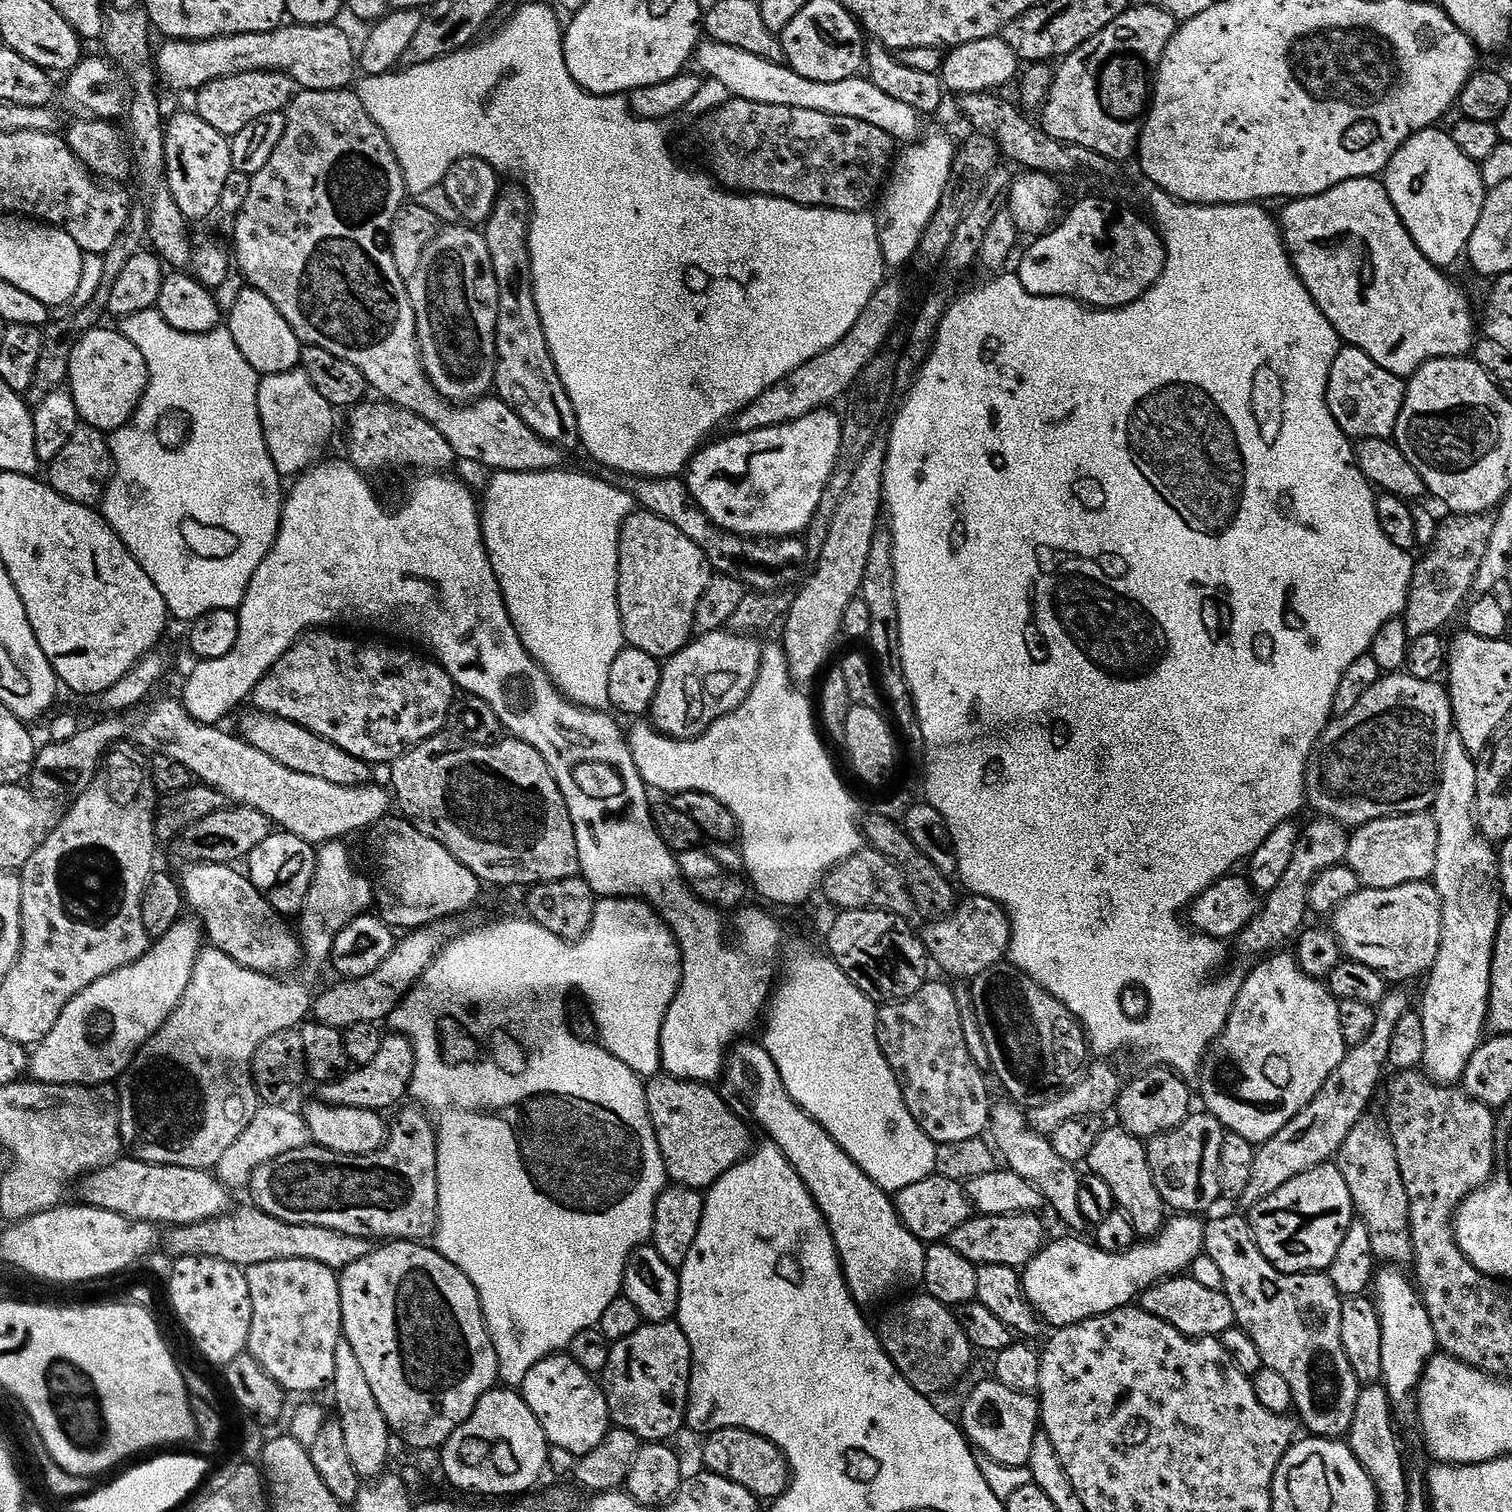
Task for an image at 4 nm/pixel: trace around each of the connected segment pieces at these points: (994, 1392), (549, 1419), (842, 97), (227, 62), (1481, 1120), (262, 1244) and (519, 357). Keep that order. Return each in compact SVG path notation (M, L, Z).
M995 1378L982 1381L969 1394L968 1401L964 1404L964 1420L962 1419L964 1435L968 1437L973 1449L989 1456L994 1462L1002 1462L1002 1466L1027 1465L1034 1446L1034 1438L1041 1424L1039 1399L1026 1392L1015 1392L1014 1389L1000 1384Z
M567 1354L548 1356L526 1374L522 1395L526 1406L534 1410L534 1418L542 1426L549 1445L570 1450L578 1458L590 1454L610 1430L608 1398L604 1389L594 1381L593 1373L582 1370Z
M709 39L697 47L694 64L701 68L699 71L707 79L722 82L729 97L738 100L766 106L786 106L794 110L818 110L818 114L834 114L838 118L858 118L858 122L870 122L870 126L886 130L886 134L890 134L896 142L916 142L922 136L922 120L915 109L906 106L906 102L890 98L890 94L878 90L878 86L867 78L851 76L842 82L810 82L810 78L802 78L802 74L789 68L787 63L775 64L758 54L738 50L736 46L722 46Z
M292 22L272 32L220 36L217 40L168 40L157 56L155 53L154 68L176 92L195 93L210 82L247 72L281 72L304 90L347 89L358 76L358 52L352 49L351 38L336 27L340 26Z
M1423 1071L1396 1074L1388 1088L1392 1106L1386 1128L1398 1154L1409 1197L1423 1198L1432 1184L1473 1184L1482 1188L1496 1171L1496 1116L1459 1087L1433 1082Z
M252 1204L238 1208L204 1222L171 1227L165 1240L163 1237L162 1244L175 1259L183 1256L217 1257L245 1270L252 1264L279 1260L313 1260L322 1262L327 1268L343 1270L369 1256L374 1247L372 1240L364 1240L361 1236L326 1230L322 1226L282 1222Z
M505 187L496 199L488 223L483 225L482 235L490 250L490 262L494 266L494 278L498 278L498 326L496 327L496 378L495 395L534 434L561 450L580 444L578 418L568 397L566 386L554 366L550 346L546 342L546 330L542 330L542 318L538 318L538 306L532 289L532 267L528 250L528 226L532 222L532 202L527 191Z

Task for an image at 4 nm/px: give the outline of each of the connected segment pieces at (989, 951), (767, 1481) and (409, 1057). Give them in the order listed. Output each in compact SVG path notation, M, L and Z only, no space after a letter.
M972 896L962 899L952 911L942 917L925 923L922 939L931 963L936 964L948 976L968 976L974 978L986 970L995 968L1007 957L1008 943L1012 937L1012 924L1004 909L990 898Z
M719 1428L717 1432L707 1433L704 1444L703 1467L722 1478L730 1478L730 1482L738 1482L738 1486L746 1486L761 1501L772 1502L788 1489L790 1469L784 1451L774 1442L762 1438L744 1428Z
M399 1034L385 1035L382 1050L374 1058L374 1062L353 1067L347 1074L325 1083L319 1090L319 1099L326 1104L334 1106L350 1106L360 1110L387 1113L387 1108L392 1108L403 1096L409 1095L412 1086L412 1075L416 1065L416 1051L412 1041L407 1036Z

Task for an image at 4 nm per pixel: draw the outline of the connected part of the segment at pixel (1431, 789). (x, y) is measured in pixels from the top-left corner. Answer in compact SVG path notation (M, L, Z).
M1384 674L1380 681L1362 697L1362 702L1350 710L1350 714L1335 717L1325 728L1324 733L1318 738L1318 742L1312 747L1312 753L1308 759L1308 769L1304 772L1304 794L1307 807L1317 808L1321 817L1329 820L1337 820L1345 826L1359 826L1369 824L1375 820L1381 820L1387 816L1408 816L1411 812L1427 813L1436 803L1436 789L1440 779L1440 754L1444 750L1444 743L1453 735L1454 721L1452 719L1452 703L1448 697L1448 688L1436 680L1419 680L1407 674Z

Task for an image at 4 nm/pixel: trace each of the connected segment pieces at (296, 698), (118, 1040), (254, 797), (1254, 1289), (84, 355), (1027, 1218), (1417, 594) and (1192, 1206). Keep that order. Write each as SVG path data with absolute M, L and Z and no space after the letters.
M313 630L305 632L290 650L286 650L286 654L282 654L282 658L278 658L278 662L262 678L262 682L258 682L255 692L250 697L251 703L256 703L255 711L257 713L294 722L308 732L313 732L315 736L321 736L323 740L329 740L334 746L346 750L346 754L359 760L365 760L371 766L377 766L377 764L391 765L392 761L398 759L415 744L421 744L424 740L431 740L433 736L439 736L445 731L448 715L452 709L452 701L457 699L458 689L442 665L427 655L425 655L426 657L415 656L414 653L403 652L400 648L379 648L376 644L359 644L356 640L343 640L342 637L335 636L332 632L335 631Z
M180 919L165 936L159 937L149 947L148 953L138 958L138 962L120 968L114 974L106 974L106 978L98 978L98 982L86 986L82 994L69 1002L66 1010L62 1010L54 1030L43 1042L35 1045L31 1053L30 1076L33 1081L42 1084L104 1086L112 1079L115 1081L123 1077L129 1064L136 1059L137 1052L172 1017L190 986L196 960L206 947L206 933L199 919L188 919Z
M177 699L158 703L138 728L139 745L151 753L160 753L186 766L193 777L217 789L225 799L258 810L268 819L313 846L345 839L349 833L371 829L391 812L392 796L375 784L358 787L335 786L313 775L298 774L282 766L268 754L234 737L217 725L199 723Z
M1220 1216L1205 1223L1203 1255L1214 1258L1218 1270L1222 1270L1223 1292L1234 1306L1237 1325L1248 1331L1260 1355L1259 1363L1270 1370L1278 1370L1278 1374L1286 1378L1299 1423L1303 1427L1305 1424L1316 1438L1347 1437L1362 1385L1350 1366L1350 1358L1346 1358L1346 1350L1342 1350L1342 1297L1328 1275L1324 1272L1279 1272L1262 1254L1252 1224L1240 1216Z
M115 327L90 328L83 334L85 336L80 341L72 344L66 384L78 406L81 421L89 428L111 434L131 420L136 407L142 402L144 391L148 388L148 363L146 358L142 358L142 350L138 350L138 346L134 346L134 342L130 342L130 338L123 336Z
M1023 1212L1013 1216L973 1215L971 1220L962 1222L958 1230L949 1234L946 1243L958 1250L962 1258L977 1266L981 1264L997 1264L1010 1266L1020 1270L1035 1258L1046 1243L1044 1224L1036 1214Z
M1455 514L1447 517L1449 520L1439 525L1436 529L1436 537L1432 545L1427 547L1424 557L1415 561L1412 570L1412 581L1408 587L1408 601L1404 607L1402 617L1406 626L1406 634L1409 640L1422 638L1422 634L1440 634L1444 627L1452 620L1452 615L1465 603L1464 598L1468 591L1471 593L1478 574L1478 566L1482 566L1482 558L1486 558L1486 546L1490 546L1490 534L1494 523L1491 515L1483 516L1457 516Z
M1200 1110L1189 1114L1177 1128L1170 1130L1165 1136L1153 1136L1147 1145L1150 1170L1154 1174L1154 1186L1158 1186L1158 1194L1164 1199L1169 1209L1180 1214L1204 1214L1207 1208L1212 1208L1220 1194L1220 1155L1222 1154L1222 1138L1225 1128L1208 1111Z

